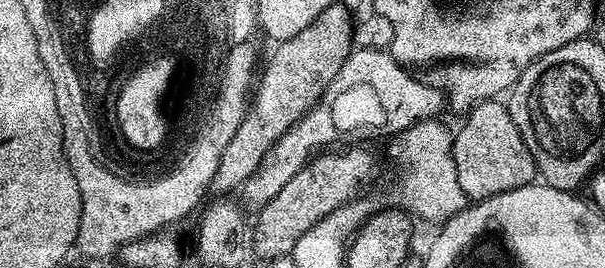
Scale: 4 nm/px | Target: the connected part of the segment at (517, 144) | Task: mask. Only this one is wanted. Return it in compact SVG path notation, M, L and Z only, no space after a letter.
M501 100L480 102L464 115L465 123L453 135L453 159L455 176L459 176L459 188L463 188L466 199L481 202L491 196L499 196L508 190L530 185L538 177L537 165L515 124L509 115L508 105Z

